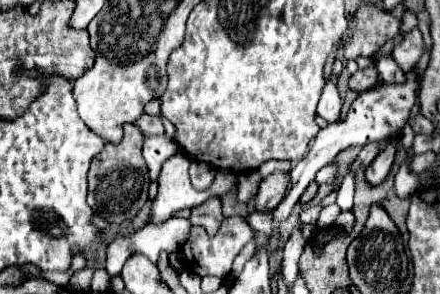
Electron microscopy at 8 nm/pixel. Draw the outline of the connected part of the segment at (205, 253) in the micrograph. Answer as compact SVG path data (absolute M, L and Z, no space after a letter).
M230 216L230 218L224 218L218 232L210 238L204 228L200 226L194 226L192 232L190 232L190 238L188 242L182 246L182 260L184 260L184 266L188 270L192 270L196 276L204 278L204 276L218 276L218 278L226 278L230 274L230 268L232 268L232 262L234 258L238 256L238 252L250 242L254 240L254 230L252 226L242 218L242 216Z

